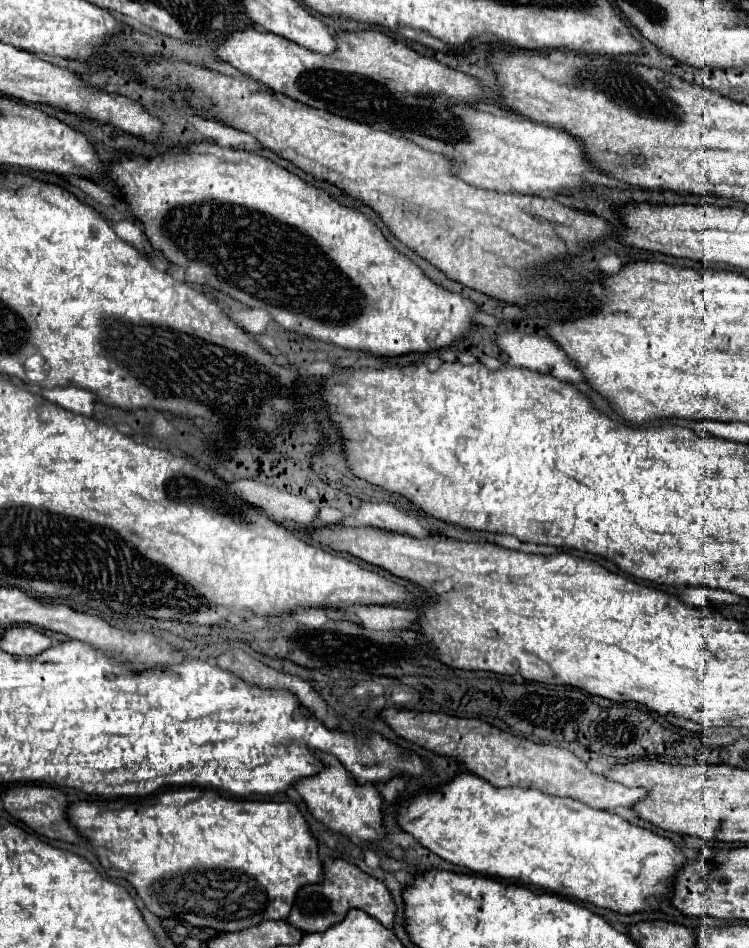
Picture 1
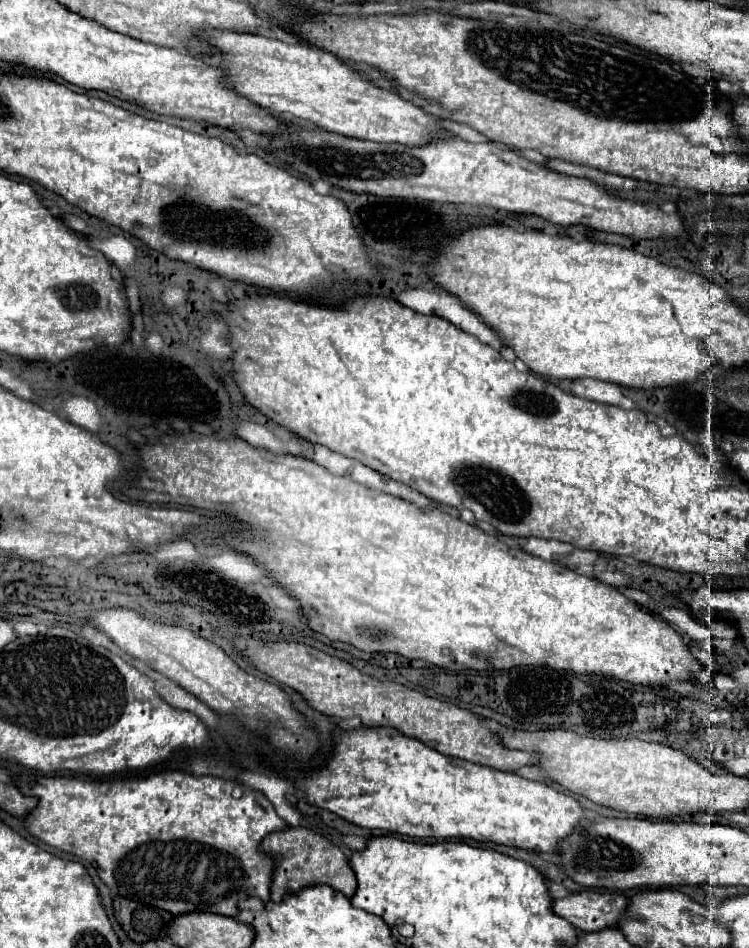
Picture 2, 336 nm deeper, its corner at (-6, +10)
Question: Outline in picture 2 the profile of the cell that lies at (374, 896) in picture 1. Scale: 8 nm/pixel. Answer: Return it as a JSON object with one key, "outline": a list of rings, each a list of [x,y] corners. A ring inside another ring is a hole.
{"outline":[[[289,828],[283,832],[269,834],[261,850],[271,852],[275,856],[275,874],[271,884],[271,900],[281,902],[289,894],[297,894],[301,888],[315,886],[315,884],[327,884],[335,888],[337,892],[345,894],[347,898],[353,898],[357,892],[357,880],[349,866],[349,858],[335,846],[331,840],[323,838],[321,834],[309,830],[309,828]]]}

